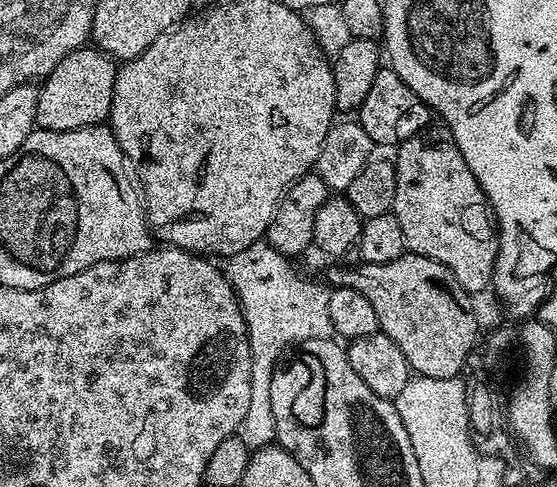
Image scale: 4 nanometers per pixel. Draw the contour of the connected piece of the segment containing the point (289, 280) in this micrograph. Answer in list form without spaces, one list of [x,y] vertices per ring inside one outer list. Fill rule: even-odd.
[[[267,241],[250,244],[250,248],[231,255],[227,262],[228,281],[232,284],[236,299],[240,301],[250,344],[250,403],[238,436],[251,452],[275,441],[276,425],[271,407],[270,383],[279,363],[278,358],[281,354],[287,355],[306,340],[332,338],[336,329],[334,324],[330,324],[329,287],[323,281],[311,282],[303,278],[288,263],[291,262],[289,255],[278,253]]]

